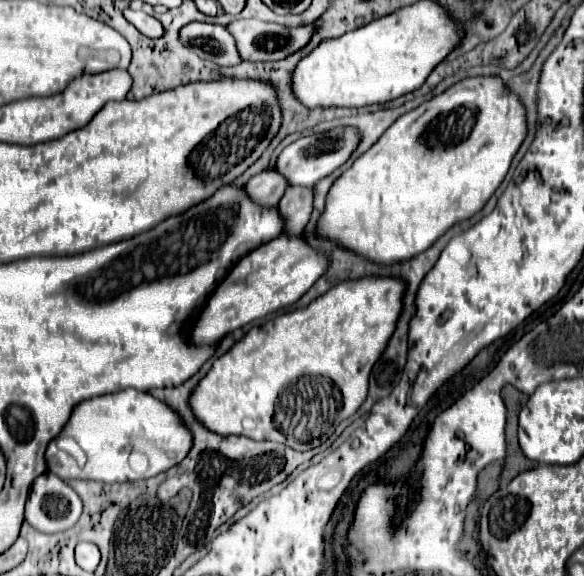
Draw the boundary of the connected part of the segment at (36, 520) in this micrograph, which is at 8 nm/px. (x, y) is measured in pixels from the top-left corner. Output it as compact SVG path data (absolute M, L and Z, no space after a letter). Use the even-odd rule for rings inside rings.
M46 472L44 476L38 476L30 488L30 496L26 502L26 522L30 522L32 528L44 534L56 534L70 530L82 516L82 500L80 496L58 476L52 472ZM50 500L56 500L66 518L50 518L46 512L50 506Z

